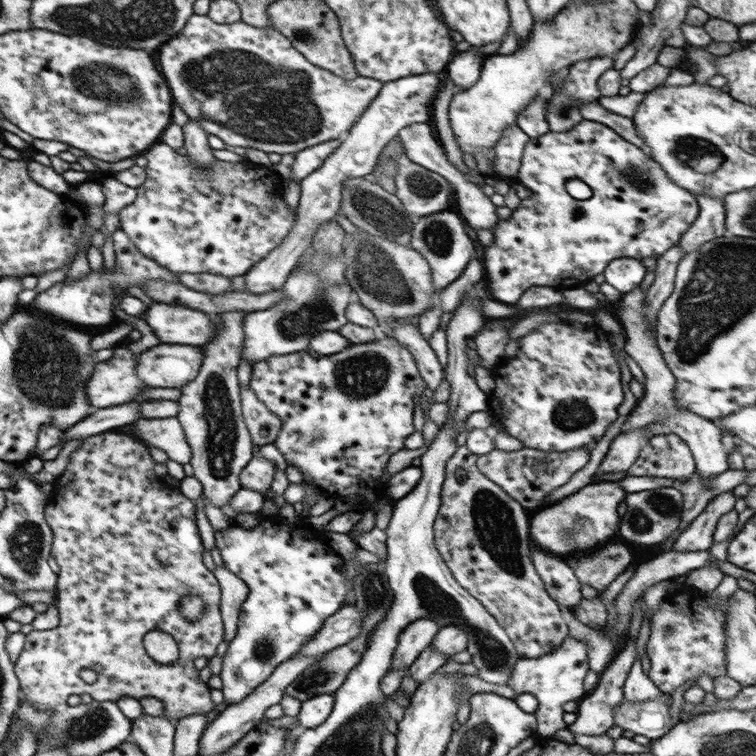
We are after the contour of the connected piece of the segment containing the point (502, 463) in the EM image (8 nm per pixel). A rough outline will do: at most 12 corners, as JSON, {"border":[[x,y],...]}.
{"border":[[494,448],[486,478],[527,511],[587,465],[590,450]]}

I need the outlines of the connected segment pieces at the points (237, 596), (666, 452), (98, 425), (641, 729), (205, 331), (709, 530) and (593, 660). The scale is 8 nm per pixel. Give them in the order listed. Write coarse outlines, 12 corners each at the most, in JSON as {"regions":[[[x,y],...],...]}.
{"regions":[[[224,565],[213,573],[221,588],[223,640],[237,633],[249,588]],[[674,433],[653,436],[628,475],[686,482],[695,472],[688,445]],[[136,401],[102,408],[66,429],[61,444],[140,419]],[[660,699],[613,708],[614,724],[651,740],[673,726]],[[154,302],[145,315],[161,344],[199,348],[209,314]],[[732,491],[716,495],[680,534],[673,550],[700,552],[718,519],[734,509]],[[560,606],[570,637],[586,646],[588,667],[597,674],[618,646],[603,629],[592,629]]]}

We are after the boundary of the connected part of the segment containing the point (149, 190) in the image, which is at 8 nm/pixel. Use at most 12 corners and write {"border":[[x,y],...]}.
{"border":[[168,144],[120,229],[172,272],[246,274],[297,208],[269,167]]}

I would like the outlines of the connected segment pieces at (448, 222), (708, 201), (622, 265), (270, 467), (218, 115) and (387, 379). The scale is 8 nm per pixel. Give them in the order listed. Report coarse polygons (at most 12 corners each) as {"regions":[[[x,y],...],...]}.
{"regions":[[[452,210],[415,219],[410,242],[442,291],[474,255]],[[696,194],[699,215],[679,240],[683,254],[727,233],[722,198]],[[613,258],[603,274],[626,293],[644,280],[646,268],[635,258]],[[254,455],[240,474],[244,489],[265,495],[274,463]],[[196,13],[158,49],[174,105],[229,148],[339,139],[382,81],[272,26]],[[378,332],[252,367],[273,444],[322,493],[383,489],[428,398]]]}

